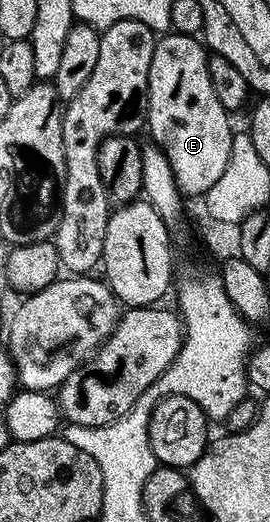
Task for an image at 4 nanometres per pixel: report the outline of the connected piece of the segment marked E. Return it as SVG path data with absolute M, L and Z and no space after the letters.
M174 31L158 38L147 80L145 125L171 164L179 192L202 198L229 163L233 128L227 118L229 110L217 103L217 91L209 79L208 50L197 42L195 37Z

